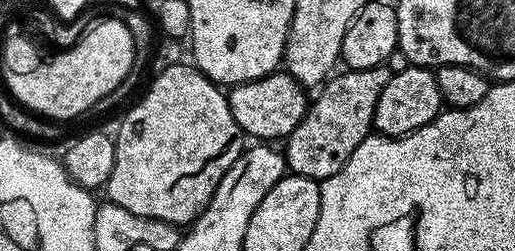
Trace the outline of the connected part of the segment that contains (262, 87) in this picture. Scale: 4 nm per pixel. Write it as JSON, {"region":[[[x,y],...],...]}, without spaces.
{"region":[[[278,69],[267,77],[256,79],[250,83],[235,83],[228,88],[229,108],[242,132],[253,141],[284,141],[290,133],[303,121],[307,106],[306,88],[294,79],[288,71]]]}

